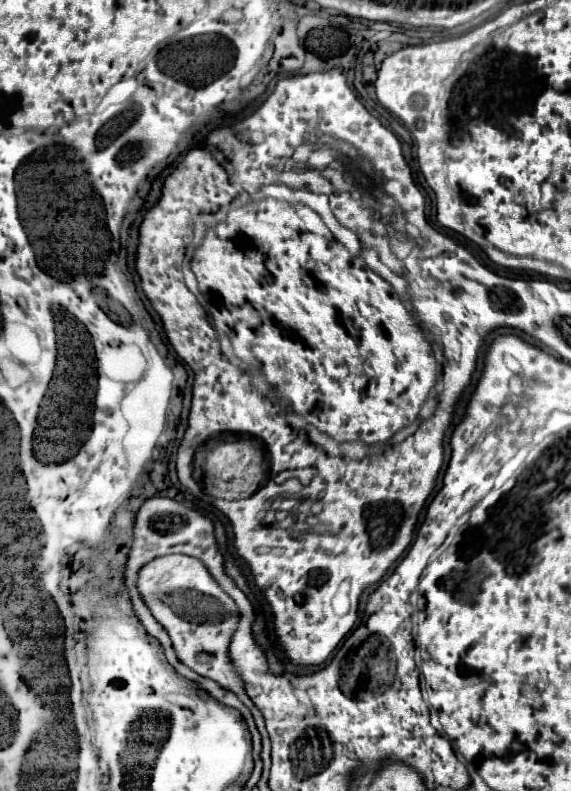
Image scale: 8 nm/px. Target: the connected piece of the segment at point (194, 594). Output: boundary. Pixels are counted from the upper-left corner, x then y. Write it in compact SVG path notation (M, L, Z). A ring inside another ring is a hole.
M163 555L163 557L157 557L155 561L149 561L141 569L141 573L139 573L139 591L141 591L147 607L155 615L155 619L169 631L169 637L171 637L173 647L177 651L177 657L187 667L195 669L199 675L211 677L219 685L225 685L225 689L231 689L233 693L237 693L237 697L241 699L247 691L243 691L245 687L243 687L241 675L239 675L235 663L229 657L231 637L233 637L233 633L235 633L235 629L239 625L241 615L239 615L239 609L237 609L235 601L215 581L215 577L205 567L205 563L199 561L197 557L189 557L189 555Z

